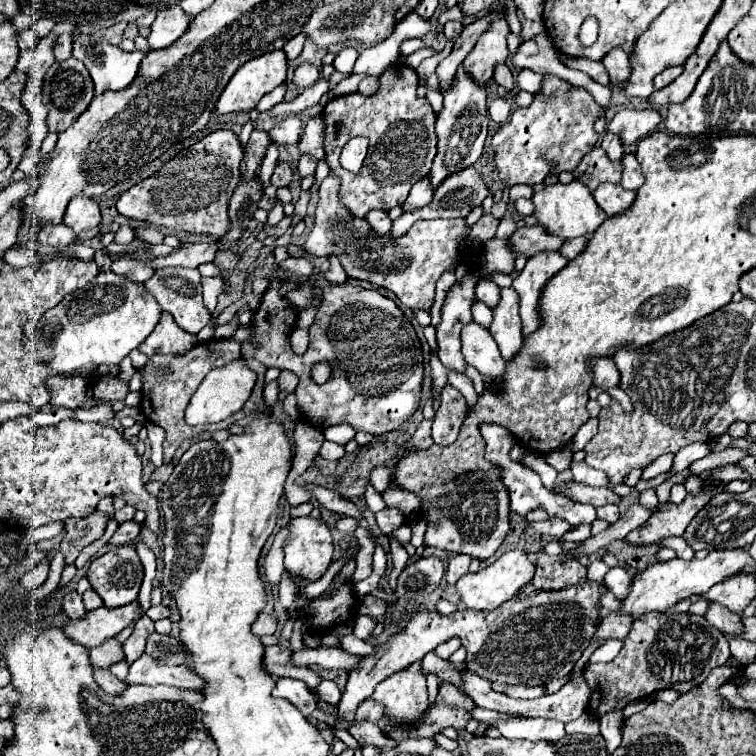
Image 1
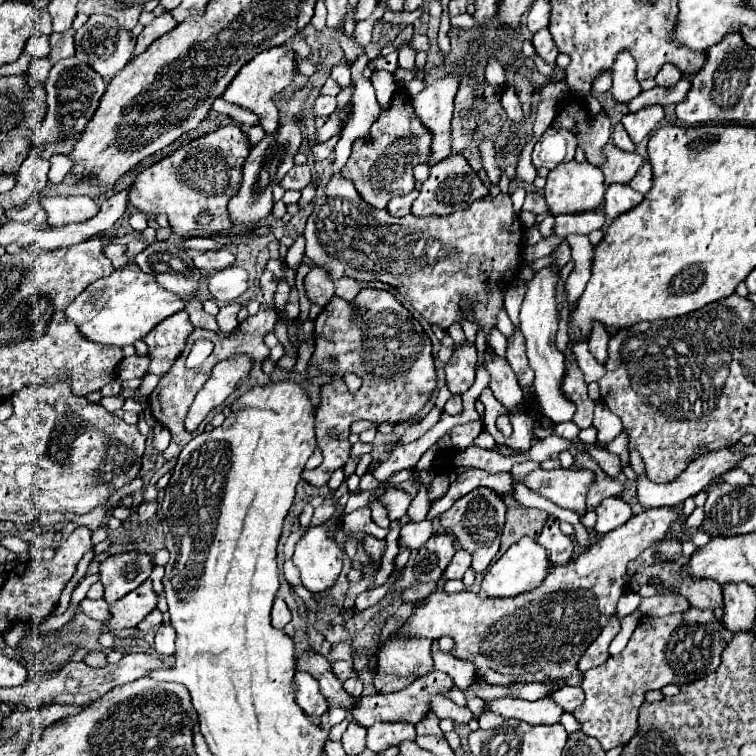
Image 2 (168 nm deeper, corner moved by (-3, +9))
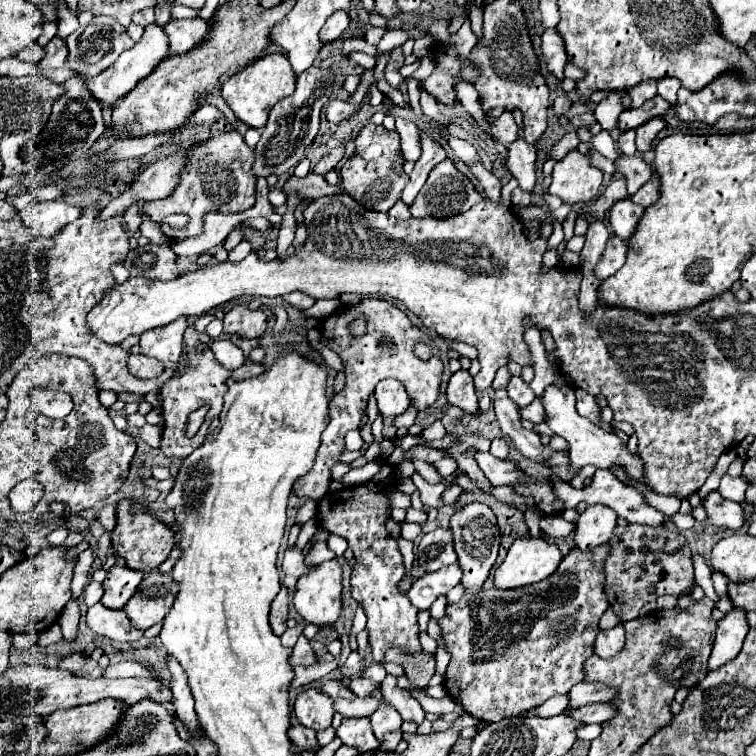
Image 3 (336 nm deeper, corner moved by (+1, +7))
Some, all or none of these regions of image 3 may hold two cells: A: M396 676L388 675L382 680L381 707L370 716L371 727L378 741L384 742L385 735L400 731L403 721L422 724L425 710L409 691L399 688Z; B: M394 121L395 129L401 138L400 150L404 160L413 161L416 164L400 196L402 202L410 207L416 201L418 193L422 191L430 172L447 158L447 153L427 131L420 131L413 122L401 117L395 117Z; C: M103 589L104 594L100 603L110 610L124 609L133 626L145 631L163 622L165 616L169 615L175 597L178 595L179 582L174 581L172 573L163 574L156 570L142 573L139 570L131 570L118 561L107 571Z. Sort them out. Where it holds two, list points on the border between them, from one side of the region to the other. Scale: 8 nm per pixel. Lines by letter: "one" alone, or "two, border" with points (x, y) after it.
A: two, border (383, 702), (389, 703), (403, 720)
B: two, border (421, 131), (419, 133), (421, 153), (414, 162)
C: two, border (145, 573), (135, 592), (127, 600), (123, 608)

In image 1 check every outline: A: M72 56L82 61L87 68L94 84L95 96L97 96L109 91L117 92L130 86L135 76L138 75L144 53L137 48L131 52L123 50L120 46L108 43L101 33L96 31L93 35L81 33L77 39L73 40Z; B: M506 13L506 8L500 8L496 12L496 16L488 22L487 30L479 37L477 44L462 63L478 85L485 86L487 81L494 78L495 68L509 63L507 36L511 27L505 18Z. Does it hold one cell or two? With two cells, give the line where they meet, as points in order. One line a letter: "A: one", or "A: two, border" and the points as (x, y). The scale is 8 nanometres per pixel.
A: one
B: one

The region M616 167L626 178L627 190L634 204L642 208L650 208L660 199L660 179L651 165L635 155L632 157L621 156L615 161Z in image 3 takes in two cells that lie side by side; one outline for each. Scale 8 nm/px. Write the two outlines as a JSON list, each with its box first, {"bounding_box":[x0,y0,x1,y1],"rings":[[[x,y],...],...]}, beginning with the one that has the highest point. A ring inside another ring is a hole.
[{"bounding_box":[615,155,653,195],"rings":[[[623,155],[615,161],[615,165],[622,172],[623,178],[626,178],[627,190],[630,195],[634,195],[643,184],[647,184],[653,178],[653,167],[639,155],[632,157]]]},{"bounding_box":[631,172,661,209],"rings":[[[654,172],[653,178],[647,184],[643,184],[642,188],[638,189],[638,192],[631,195],[631,200],[634,201],[634,204],[639,204],[644,209],[654,206],[661,196],[660,185],[660,179]]]}]

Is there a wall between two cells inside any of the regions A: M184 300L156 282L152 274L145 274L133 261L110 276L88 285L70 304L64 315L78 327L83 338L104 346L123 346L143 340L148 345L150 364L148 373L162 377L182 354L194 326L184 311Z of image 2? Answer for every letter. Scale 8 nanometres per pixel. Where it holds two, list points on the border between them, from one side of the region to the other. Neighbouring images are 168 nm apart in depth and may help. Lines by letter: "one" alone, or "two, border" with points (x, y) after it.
A: two, border (183, 309), (163, 319), (143, 339)

